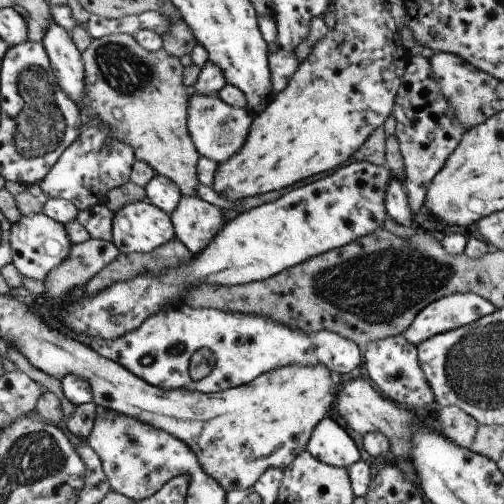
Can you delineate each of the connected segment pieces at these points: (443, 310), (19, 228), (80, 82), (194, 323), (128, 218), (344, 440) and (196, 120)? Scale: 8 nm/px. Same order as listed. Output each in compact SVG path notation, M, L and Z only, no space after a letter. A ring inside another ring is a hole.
M476 293L440 297L425 306L402 335L410 344L418 346L437 334L472 324L496 309L492 302Z
M36 213L32 216L24 216L11 223L9 232L9 241L11 244L11 257L14 266L23 276L44 280L47 274L66 258L72 246L62 223L48 218L44 213Z
M50 21L41 43L51 62L52 70L62 91L81 110L84 98L85 72L81 61L81 52L73 41L73 36L64 30L56 21Z
M187 304L168 306L148 317L138 328L118 338L104 340L98 337L90 346L152 386L167 391L188 389L208 394L248 384L261 374L291 364L322 363L340 376L358 368L363 355L354 341L332 331L305 333L300 329L285 328L260 315L192 308ZM202 348L210 348L216 362L208 376L195 381L189 373L191 356Z
M147 200L125 204L114 213L111 240L120 253L147 253L175 237L171 215Z
M330 416L314 427L306 449L318 460L335 467L351 467L362 457L352 436Z
M190 92L187 129L196 150L215 163L228 160L244 144L255 115L248 108L234 108L223 102L218 93L203 95Z

